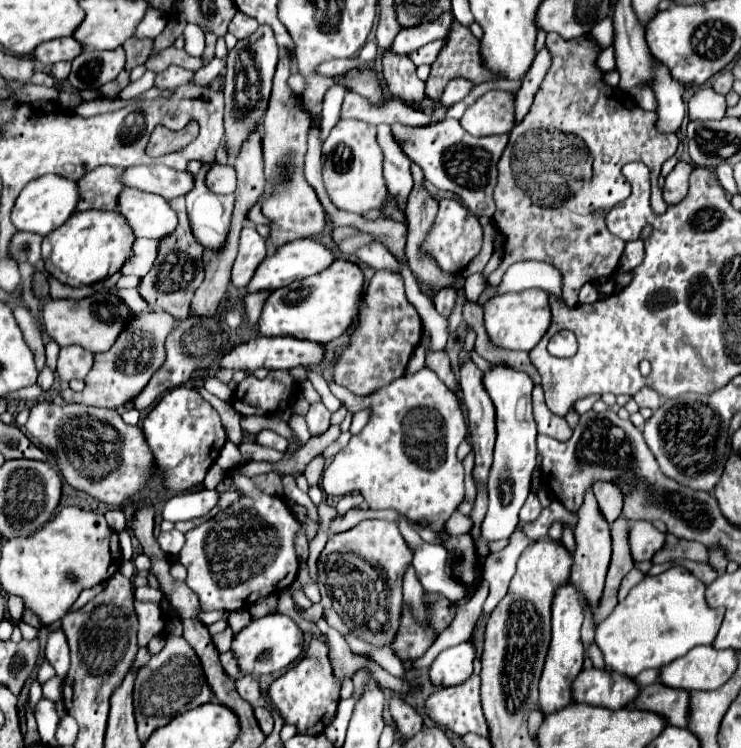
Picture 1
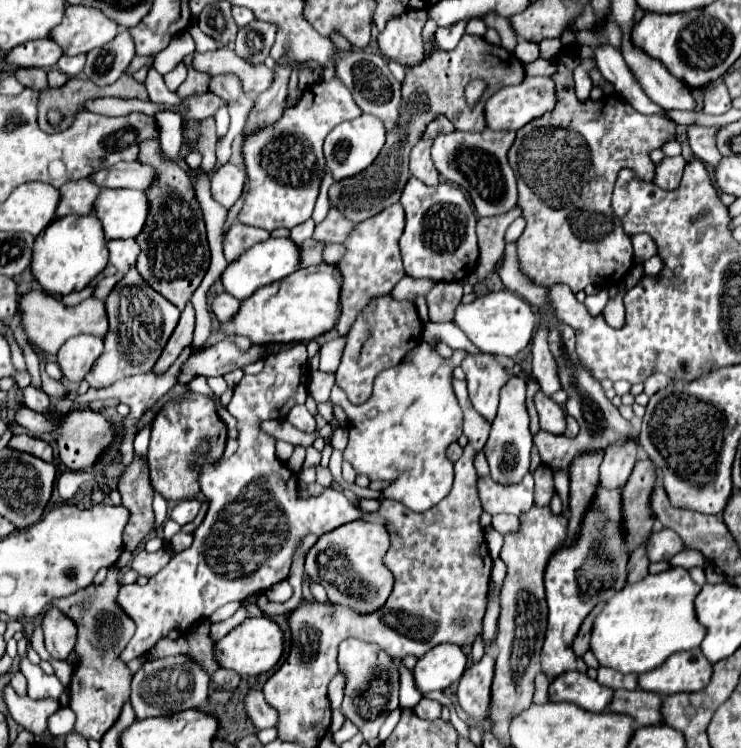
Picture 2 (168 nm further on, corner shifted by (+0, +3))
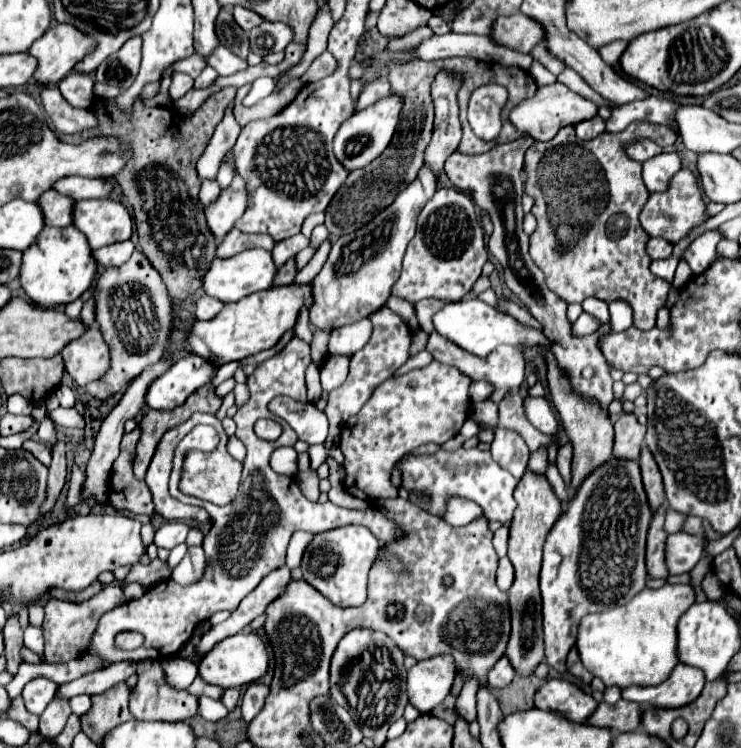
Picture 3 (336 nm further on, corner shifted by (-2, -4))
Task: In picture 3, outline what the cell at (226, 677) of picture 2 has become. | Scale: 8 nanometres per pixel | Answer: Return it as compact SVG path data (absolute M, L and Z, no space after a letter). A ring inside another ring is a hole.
M225 689L223 691L223 695L221 695L221 703L231 711L231 709L235 709L235 705L237 705L237 701L239 701L239 689Z

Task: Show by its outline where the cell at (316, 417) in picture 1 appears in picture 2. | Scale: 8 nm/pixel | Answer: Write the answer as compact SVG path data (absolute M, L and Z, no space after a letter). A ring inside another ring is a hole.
M321 370L311 372L311 380L309 380L309 394L317 400L317 402L329 402L329 392L335 384L335 374L325 374Z

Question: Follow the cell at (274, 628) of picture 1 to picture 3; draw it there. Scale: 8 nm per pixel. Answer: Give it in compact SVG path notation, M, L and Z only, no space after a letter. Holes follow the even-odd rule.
M237 633L221 643L217 643L199 663L199 675L213 685L219 685L223 689L229 687L241 687L249 685L253 681L259 681L269 667L269 653L263 643L263 639L257 633Z

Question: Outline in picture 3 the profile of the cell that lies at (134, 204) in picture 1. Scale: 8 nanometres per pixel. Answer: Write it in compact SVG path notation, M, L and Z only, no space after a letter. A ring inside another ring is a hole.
M87 199L75 203L73 225L85 233L91 249L127 241L133 235L133 217L121 201Z

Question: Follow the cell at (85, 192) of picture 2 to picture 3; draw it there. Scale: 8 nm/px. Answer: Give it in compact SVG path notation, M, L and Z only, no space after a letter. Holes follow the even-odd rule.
M49 189L39 199L39 205L43 205L43 215L49 227L73 225L73 207L75 207L73 197L67 197L63 193L57 193L55 189Z

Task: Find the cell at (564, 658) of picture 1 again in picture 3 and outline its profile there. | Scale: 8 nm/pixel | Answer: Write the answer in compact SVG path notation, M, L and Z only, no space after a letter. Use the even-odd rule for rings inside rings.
M609 461L601 465L581 489L571 497L567 511L551 529L541 567L541 595L543 595L543 629L545 629L545 663L559 673L567 673L565 659L577 641L579 623L587 613L601 613L611 607L627 603L637 595L647 581L645 571L645 535L651 523L651 509L643 493L641 473L637 461Z

